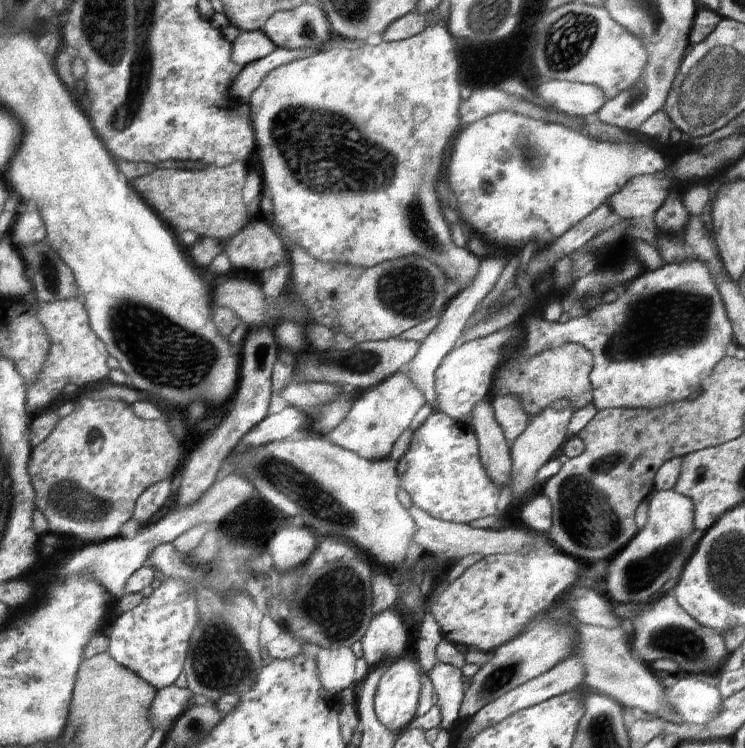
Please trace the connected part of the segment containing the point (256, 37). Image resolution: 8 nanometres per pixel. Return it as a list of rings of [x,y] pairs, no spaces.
[[[241,31],[232,42],[232,61],[244,67],[273,52],[271,41],[263,31]]]

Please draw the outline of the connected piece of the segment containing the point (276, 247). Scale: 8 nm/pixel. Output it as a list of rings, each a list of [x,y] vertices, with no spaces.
[[[260,216],[255,220],[250,219],[246,225],[248,228],[244,228],[236,240],[226,241],[223,251],[234,268],[268,274],[278,264],[288,265],[288,250],[282,246],[268,220]]]

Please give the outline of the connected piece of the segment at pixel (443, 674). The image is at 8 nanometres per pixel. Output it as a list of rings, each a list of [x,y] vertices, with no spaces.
[[[437,661],[427,674],[434,685],[433,691],[438,694],[438,705],[442,709],[440,728],[448,732],[459,720],[461,705],[465,696],[462,670],[450,664]]]

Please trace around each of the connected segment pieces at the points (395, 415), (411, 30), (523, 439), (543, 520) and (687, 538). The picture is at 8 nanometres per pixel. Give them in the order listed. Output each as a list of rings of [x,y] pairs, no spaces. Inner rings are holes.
[[[401,370],[356,396],[348,416],[328,440],[365,460],[382,461],[389,457],[396,440],[409,428],[415,414],[425,403],[424,396],[410,381],[405,370]]]
[[[436,9],[428,13],[420,13],[418,10],[410,12],[403,18],[396,20],[395,23],[384,32],[383,38],[386,43],[391,41],[404,41],[421,34],[428,26],[431,26],[437,21],[443,22],[440,16],[441,12]]]
[[[570,406],[563,412],[557,412],[552,407],[547,407],[540,415],[532,418],[532,422],[526,428],[526,431],[513,441],[511,448],[511,480],[509,481],[509,488],[504,488],[503,491],[512,494],[514,500],[513,504],[522,502],[524,498],[530,496],[530,492],[536,488],[534,485],[534,478],[536,478],[536,472],[540,470],[550,458],[554,458],[554,454],[562,449],[562,442],[564,442],[564,436],[566,436],[567,424],[573,416],[574,408]],[[524,490],[528,490],[528,493],[524,493]],[[520,494],[525,494],[524,497],[520,497]]]
[[[537,493],[518,511],[518,522],[526,530],[547,536],[553,526],[550,500],[543,493]]]
[[[673,489],[653,492],[649,501],[648,523],[609,568],[606,586],[622,608],[648,602],[673,576],[681,576],[705,534],[695,530],[694,510],[694,502]]]

